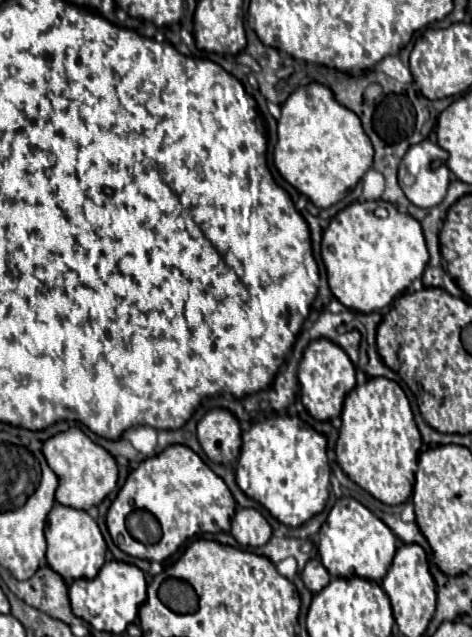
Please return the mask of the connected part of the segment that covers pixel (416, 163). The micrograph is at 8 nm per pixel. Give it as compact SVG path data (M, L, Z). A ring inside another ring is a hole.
M423 140L407 150L407 154L399 164L399 186L411 204L419 208L433 208L445 198L449 187L449 174L451 174L447 170L445 160L447 160L447 152L429 140Z

